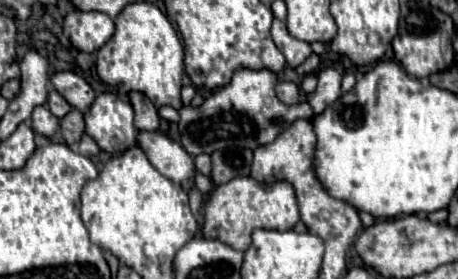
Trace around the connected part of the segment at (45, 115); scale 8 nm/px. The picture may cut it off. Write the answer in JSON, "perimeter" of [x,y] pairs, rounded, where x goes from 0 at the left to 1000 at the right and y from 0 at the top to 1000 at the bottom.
{"perimeter":[[[83,376],[74,398],[70,398],[70,419],[66,419],[66,441],[70,441],[70,470],[79,484],[96,484],[96,491],[114,491],[127,477],[127,419],[118,419],[100,376]]]}

